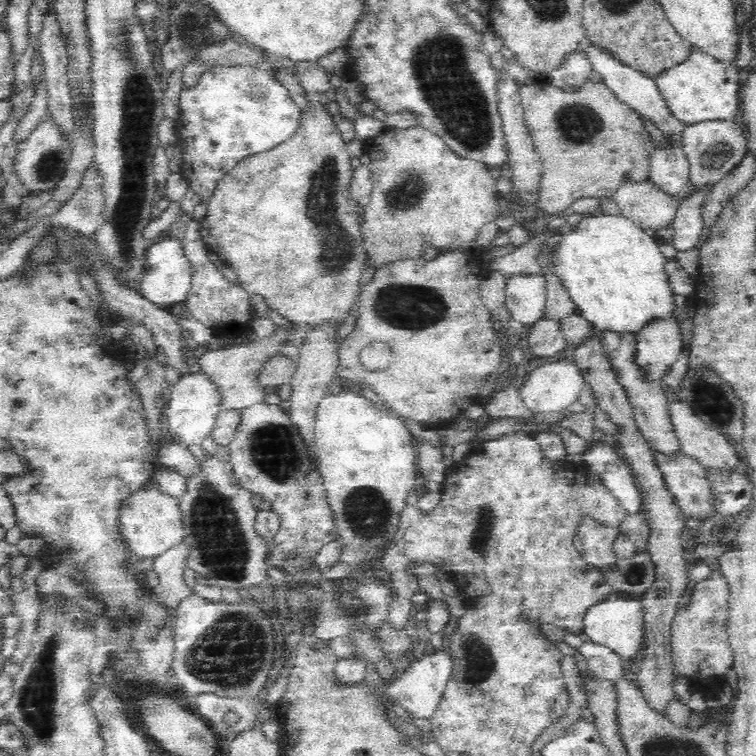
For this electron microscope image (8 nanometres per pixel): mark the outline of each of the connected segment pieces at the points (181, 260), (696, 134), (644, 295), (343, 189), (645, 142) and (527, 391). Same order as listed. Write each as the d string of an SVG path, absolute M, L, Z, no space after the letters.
M169 238L151 243L147 248L144 261L143 278L140 280L141 295L162 309L169 310L171 305L184 301L193 280L190 261L183 255L183 239Z
M708 119L692 123L683 133L682 148L690 163L690 181L694 183L694 192L700 185L721 182L723 176L732 171L747 151L743 125L739 120Z
M586 214L573 230L560 232L552 258L555 274L580 309L581 316L601 332L609 330L612 333L628 333L636 337L652 320L677 317L674 289L670 287L670 278L665 269L669 260L659 250L659 244L650 231L636 226L621 214Z
M300 60L300 62L291 62L289 64L293 68L298 84L304 89L305 102L307 102L307 105L301 109L296 134L292 138L288 138L288 141L282 142L282 144L278 144L278 146L266 152L240 159L240 162L237 162L237 165L232 170L223 175L218 181L218 186L210 202L208 202L208 212L206 218L201 222L199 233L207 249L218 256L236 273L240 285L251 295L254 293L262 295L266 299L270 310L278 312L278 314L290 321L298 322L298 324L301 324L301 328L304 329L314 326L316 323L325 323L330 319L336 321L336 325L339 328L344 323L344 320L352 314L352 308L356 306L357 298L361 291L359 281L365 268L363 266L365 252L363 246L361 246L360 216L358 215L361 208L351 195L352 159L350 158L350 153L346 150L347 143L343 140L343 136L339 132L333 117L328 114L328 108L326 107L326 91L335 79L327 73L318 61L306 62Z
M540 78L531 85L522 85L520 96L526 125L544 165L540 200L536 204L544 214L558 215L580 198L613 198L624 182L649 180L650 160L656 144L644 126L644 117L624 104L606 83L586 82L576 91L565 92Z
M552 358L552 361L548 360L544 364L536 363L536 368L533 368L522 382L519 394L527 408L532 409L534 413L550 413L567 409L577 401L580 391L586 384L579 366L568 358Z

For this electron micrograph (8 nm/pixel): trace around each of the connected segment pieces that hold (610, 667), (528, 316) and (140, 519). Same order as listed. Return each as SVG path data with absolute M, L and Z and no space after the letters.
M589 640L584 641L578 651L585 656L587 668L596 678L616 682L627 672L627 669L622 666L622 657L607 646Z
M514 275L507 283L505 305L513 320L534 324L546 302L546 278L543 275Z
M150 480L144 484L140 490L134 492L129 498L124 500L122 509L120 510L120 530L123 538L126 540L127 546L133 551L134 559L143 560L160 556L166 553L170 548L183 542L185 538L183 517L179 505L181 500L163 492L158 483Z

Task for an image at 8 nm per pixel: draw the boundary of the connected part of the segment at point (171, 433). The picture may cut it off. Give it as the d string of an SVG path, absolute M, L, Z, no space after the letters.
M201 371L182 375L176 384L171 384L170 389L170 399L164 411L168 420L167 439L172 442L179 440L184 447L192 444L200 445L206 437L210 436L216 426L218 413L222 410L220 387L216 381L212 381L208 373Z

